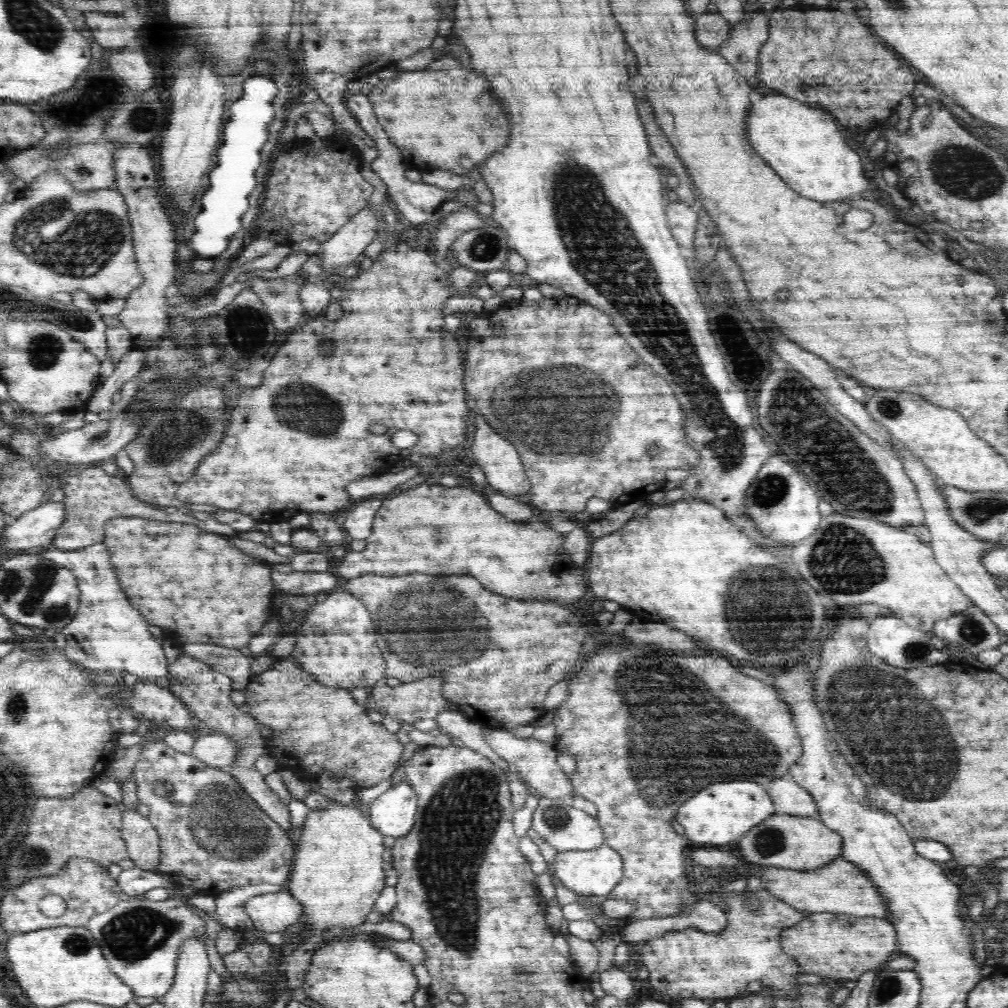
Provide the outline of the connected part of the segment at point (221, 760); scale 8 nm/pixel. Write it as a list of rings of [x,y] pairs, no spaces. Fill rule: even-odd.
[[[204,731],[204,736],[196,738],[190,754],[209,766],[228,770],[235,762],[236,752],[236,743],[231,738],[224,734],[214,735],[212,732]]]

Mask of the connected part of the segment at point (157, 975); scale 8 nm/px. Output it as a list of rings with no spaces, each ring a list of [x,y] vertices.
[[[144,895],[118,902],[110,910],[94,914],[86,924],[114,976],[133,996],[154,997],[163,997],[175,980],[179,944],[194,933],[200,933],[205,939],[205,926],[206,922],[196,913],[196,907],[182,898],[170,896],[163,901],[152,901]]]

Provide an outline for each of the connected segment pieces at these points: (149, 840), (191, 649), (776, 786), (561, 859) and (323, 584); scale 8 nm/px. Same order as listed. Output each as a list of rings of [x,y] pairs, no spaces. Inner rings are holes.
[[[127,811],[121,818],[121,833],[128,847],[130,859],[143,870],[156,870],[160,860],[160,842],[155,826],[136,811]]]
[[[182,643],[180,650],[184,655],[194,657],[212,667],[216,672],[232,679],[233,690],[246,690],[250,673],[251,659],[240,653],[239,649],[220,646],[214,643]]]
[[[789,774],[772,780],[767,784],[766,792],[770,796],[776,815],[800,815],[819,819],[819,811],[811,794],[798,786]]]
[[[608,844],[592,847],[590,850],[558,851],[556,878],[560,878],[566,888],[580,892],[580,895],[607,897],[623,878],[622,857]]]
[[[272,570],[274,586],[278,590],[286,590],[286,593],[292,594],[316,594],[323,591],[330,591],[339,578],[334,577],[330,572],[300,572],[282,574],[278,570]]]

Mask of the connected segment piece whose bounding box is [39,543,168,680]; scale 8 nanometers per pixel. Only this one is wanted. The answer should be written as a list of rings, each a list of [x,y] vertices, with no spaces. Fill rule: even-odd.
[[[104,543],[92,544],[92,546],[86,546],[86,548],[78,550],[64,550],[56,546],[49,546],[40,549],[39,552],[41,558],[69,568],[76,577],[76,583],[80,591],[78,612],[61,630],[64,638],[66,638],[66,646],[64,646],[62,652],[71,661],[94,674],[115,674],[123,671],[129,675],[130,680],[155,680],[167,674],[168,660],[164,655],[161,644],[148,632],[148,622],[142,622],[142,616],[130,606],[130,602],[126,602],[126,594],[124,594],[120,586],[115,569],[111,564],[109,551]]]

